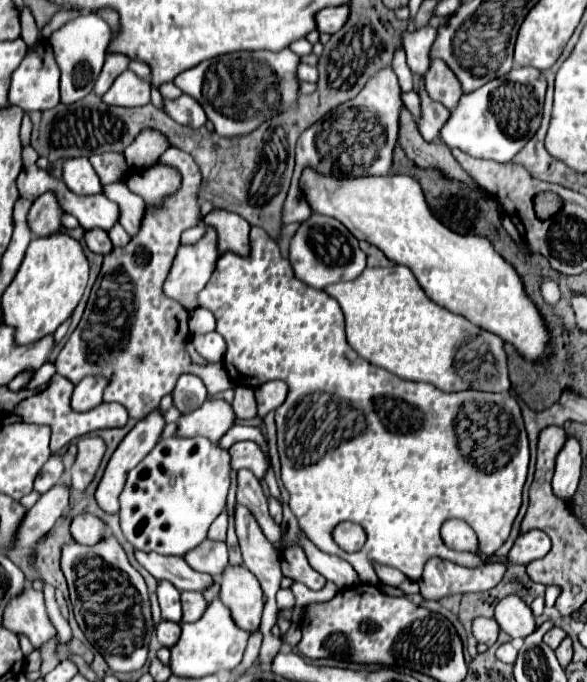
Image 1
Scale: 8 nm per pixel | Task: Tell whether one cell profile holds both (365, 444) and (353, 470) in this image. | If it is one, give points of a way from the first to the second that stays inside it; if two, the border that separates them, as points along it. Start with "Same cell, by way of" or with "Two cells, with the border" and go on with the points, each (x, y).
Same cell, by way of (345, 455)

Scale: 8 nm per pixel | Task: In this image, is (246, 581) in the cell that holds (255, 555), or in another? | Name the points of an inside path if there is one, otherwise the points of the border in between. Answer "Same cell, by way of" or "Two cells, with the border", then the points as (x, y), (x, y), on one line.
Two cells, with the border (243, 564), (257, 577), (264, 593), (265, 606), (260, 628)

